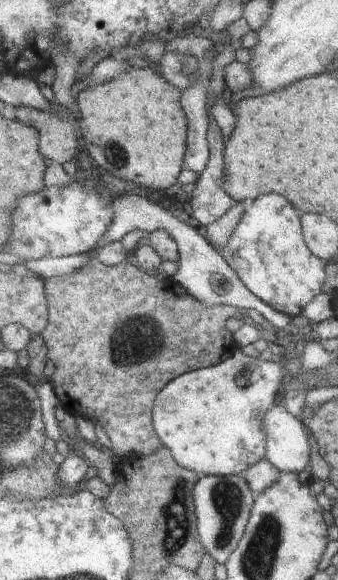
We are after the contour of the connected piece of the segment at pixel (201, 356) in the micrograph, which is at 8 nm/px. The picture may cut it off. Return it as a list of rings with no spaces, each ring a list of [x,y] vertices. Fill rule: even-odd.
[[[99,260],[87,263],[77,275],[71,277],[53,277],[53,279],[44,280],[45,293],[47,294],[47,306],[49,311],[49,325],[40,334],[45,339],[48,347],[48,359],[52,361],[56,368],[51,377],[51,382],[55,388],[56,394],[63,407],[75,416],[87,418],[93,423],[98,423],[106,432],[106,435],[112,442],[112,450],[120,457],[126,456],[148,456],[159,451],[163,446],[161,439],[157,435],[154,421],[152,418],[156,404],[157,394],[176,377],[187,372],[208,368],[219,365],[221,362],[233,357],[234,351],[239,349],[233,333],[225,327],[227,317],[237,317],[239,309],[231,307],[215,307],[215,305],[203,305],[197,297],[193,297],[183,285],[174,281],[173,277],[157,277],[156,273],[150,273],[141,267],[135,267],[133,262],[126,261],[116,266],[105,265]]]

